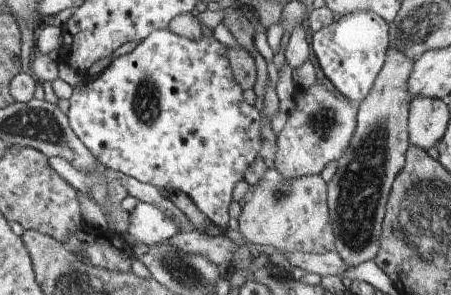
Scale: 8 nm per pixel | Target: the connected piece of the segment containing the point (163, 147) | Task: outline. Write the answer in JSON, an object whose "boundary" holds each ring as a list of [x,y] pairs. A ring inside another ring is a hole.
{"boundary":[[[168,29],[153,30],[147,38],[139,41],[129,53],[116,57],[97,75],[85,78],[84,81],[75,86],[68,99],[69,106],[66,115],[72,132],[87,145],[97,163],[134,177],[145,184],[154,185],[165,194],[176,191],[185,193],[195,204],[195,207],[205,217],[208,217],[215,227],[225,229],[227,229],[227,221],[229,221],[231,189],[235,187],[237,181],[243,179],[245,169],[251,165],[251,161],[255,159],[261,145],[259,113],[255,111],[255,106],[251,107],[243,101],[243,97],[241,97],[243,91],[239,89],[238,83],[233,79],[226,49],[227,47],[213,38],[212,34],[202,35],[199,39],[190,40]]]}

